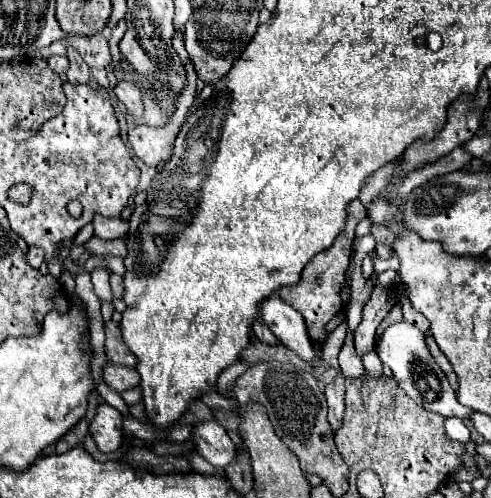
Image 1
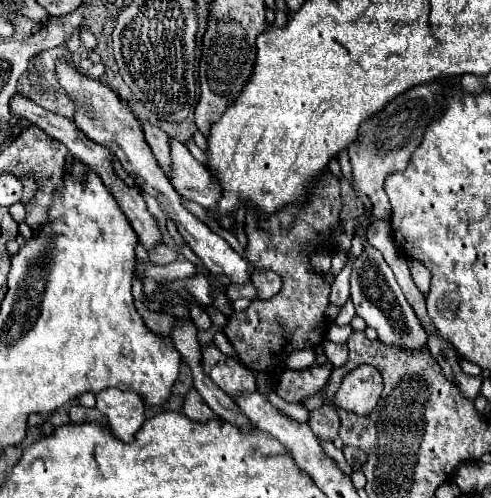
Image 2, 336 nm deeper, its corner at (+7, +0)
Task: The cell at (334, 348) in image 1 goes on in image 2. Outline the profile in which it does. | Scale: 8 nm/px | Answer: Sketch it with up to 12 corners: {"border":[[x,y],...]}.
{"border":[[325,339],[321,343],[327,363],[345,365],[345,345]]}

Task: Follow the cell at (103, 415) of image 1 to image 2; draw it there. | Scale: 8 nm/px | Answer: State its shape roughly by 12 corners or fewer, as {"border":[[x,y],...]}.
{"border":[[103,389],[97,409],[113,435],[131,443],[145,407],[129,391]]}

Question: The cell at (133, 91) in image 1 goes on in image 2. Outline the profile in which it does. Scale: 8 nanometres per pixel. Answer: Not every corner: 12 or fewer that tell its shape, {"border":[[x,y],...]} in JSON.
{"border":[[143,121],[145,141],[165,173],[169,173],[169,137]]}

